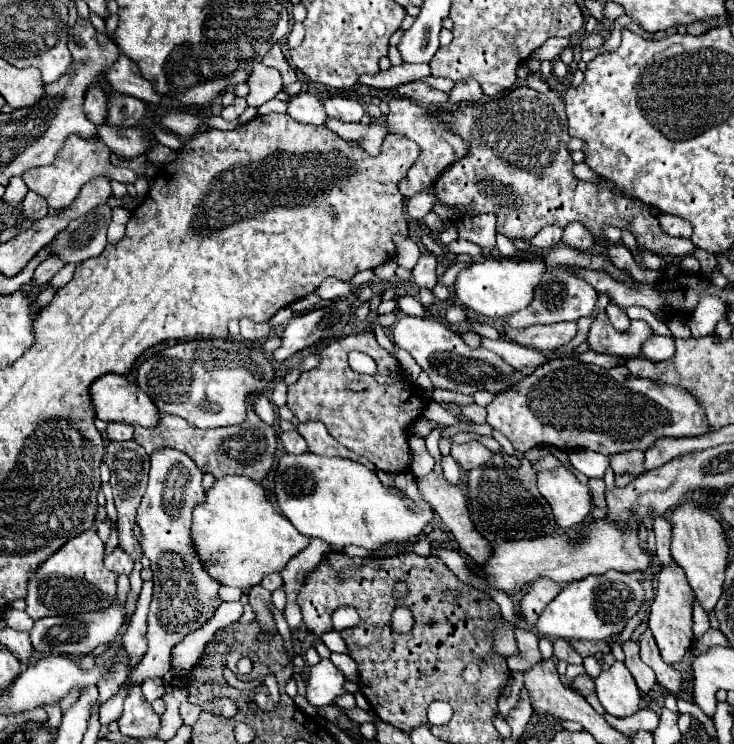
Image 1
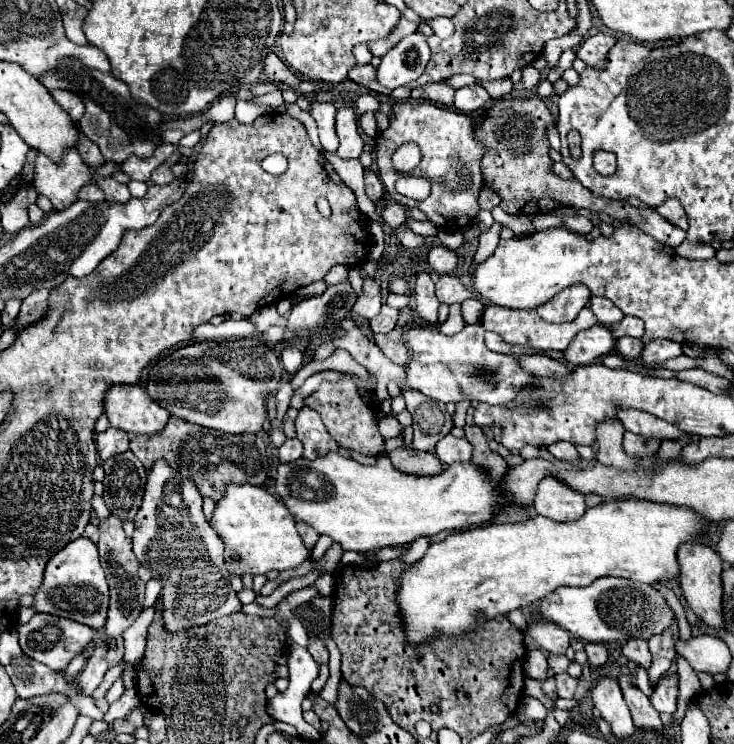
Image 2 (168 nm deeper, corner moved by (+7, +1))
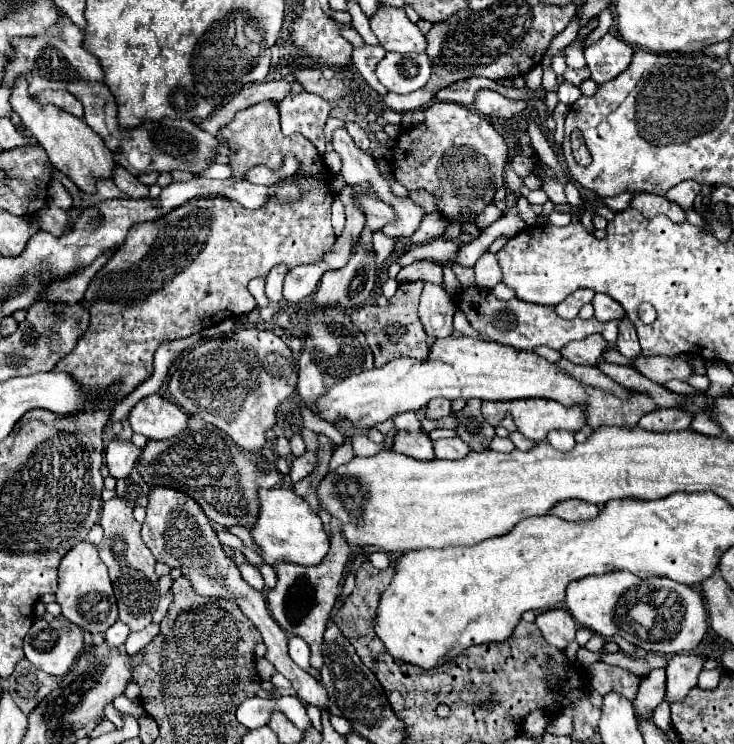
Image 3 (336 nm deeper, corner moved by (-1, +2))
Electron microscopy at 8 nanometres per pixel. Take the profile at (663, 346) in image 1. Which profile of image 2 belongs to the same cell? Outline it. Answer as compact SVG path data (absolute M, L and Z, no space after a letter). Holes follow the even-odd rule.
M620 337L616 341L616 353L620 353L626 359L638 359L642 353L642 341L634 337Z

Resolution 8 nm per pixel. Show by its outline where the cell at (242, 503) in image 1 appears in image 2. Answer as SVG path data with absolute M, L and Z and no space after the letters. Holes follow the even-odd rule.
M228 485L226 497L216 505L210 525L226 545L226 565L230 575L242 577L244 573L264 575L272 569L296 569L312 555L296 531L296 521L288 507L284 507L280 499L256 485ZM230 553L236 553L240 559L232 561Z

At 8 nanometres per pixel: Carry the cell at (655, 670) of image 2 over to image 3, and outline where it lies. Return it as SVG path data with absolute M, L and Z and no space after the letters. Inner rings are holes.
M656 668L646 678L642 678L638 696L634 700L634 710L638 716L652 718L654 708L664 700L664 686L666 686L664 668Z

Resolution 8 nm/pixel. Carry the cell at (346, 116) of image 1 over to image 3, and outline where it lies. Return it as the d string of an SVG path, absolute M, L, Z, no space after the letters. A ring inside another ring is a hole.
M346 122L346 130L348 130L348 134L352 136L352 140L356 142L356 146L366 152L368 146L370 146L370 138L368 138L368 134L364 132L364 128L362 128L358 122Z

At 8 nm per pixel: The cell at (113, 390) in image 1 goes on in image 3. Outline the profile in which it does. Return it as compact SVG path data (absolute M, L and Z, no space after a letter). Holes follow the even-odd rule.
M158 394L142 398L128 414L132 430L150 440L164 440L180 434L186 426L186 420L186 412Z

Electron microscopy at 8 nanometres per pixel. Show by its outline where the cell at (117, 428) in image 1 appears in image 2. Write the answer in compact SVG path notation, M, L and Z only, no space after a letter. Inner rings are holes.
M114 427L96 435L96 449L98 449L98 455L102 461L108 461L108 459L128 451L128 443L130 443L128 433L114 429Z

